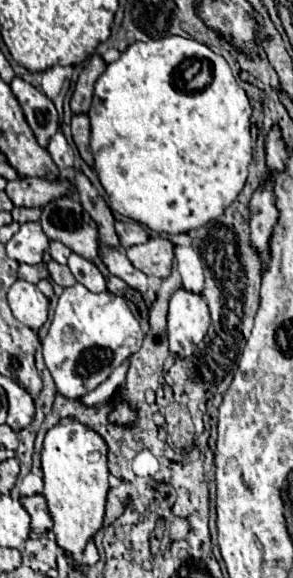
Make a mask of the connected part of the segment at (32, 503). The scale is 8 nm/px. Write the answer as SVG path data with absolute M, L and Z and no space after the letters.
M41 494L23 496L21 504L29 512L29 516L31 516L33 532L47 532L47 530L53 528L53 520L49 520L49 510L47 510L45 498Z

